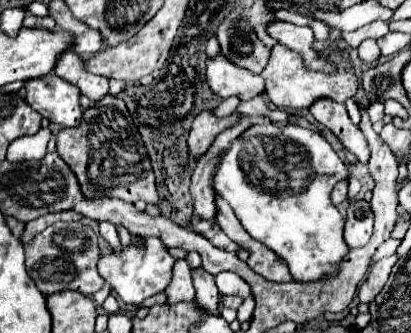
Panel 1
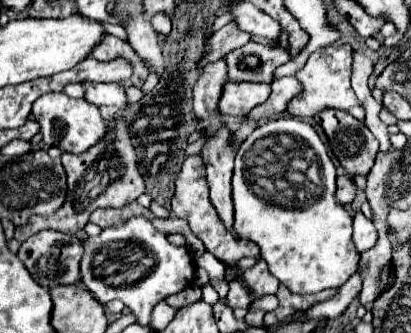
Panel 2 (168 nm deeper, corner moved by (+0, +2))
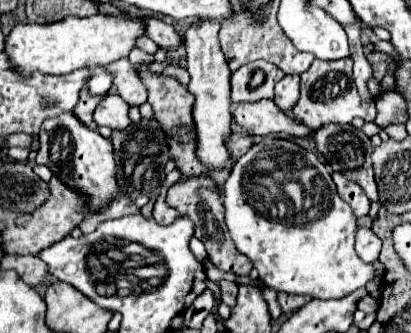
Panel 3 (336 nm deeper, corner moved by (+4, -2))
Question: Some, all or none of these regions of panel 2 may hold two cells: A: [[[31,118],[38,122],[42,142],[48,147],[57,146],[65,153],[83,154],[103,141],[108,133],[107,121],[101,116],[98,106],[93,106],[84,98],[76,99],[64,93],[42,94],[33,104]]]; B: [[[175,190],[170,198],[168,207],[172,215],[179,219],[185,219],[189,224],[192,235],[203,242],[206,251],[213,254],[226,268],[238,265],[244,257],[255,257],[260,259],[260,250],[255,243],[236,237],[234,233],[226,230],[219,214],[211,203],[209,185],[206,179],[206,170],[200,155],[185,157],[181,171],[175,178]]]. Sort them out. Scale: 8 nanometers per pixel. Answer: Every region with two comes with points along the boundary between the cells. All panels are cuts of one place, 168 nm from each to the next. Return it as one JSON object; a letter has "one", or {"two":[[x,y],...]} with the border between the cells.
{"A":"one","B":"one"}

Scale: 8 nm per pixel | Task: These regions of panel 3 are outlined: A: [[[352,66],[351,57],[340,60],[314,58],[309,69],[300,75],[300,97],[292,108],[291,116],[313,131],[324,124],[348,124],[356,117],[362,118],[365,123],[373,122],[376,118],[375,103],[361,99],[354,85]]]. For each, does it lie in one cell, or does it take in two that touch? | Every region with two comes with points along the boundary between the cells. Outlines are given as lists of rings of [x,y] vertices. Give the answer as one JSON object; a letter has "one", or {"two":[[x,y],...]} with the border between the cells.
{"A":"one"}

